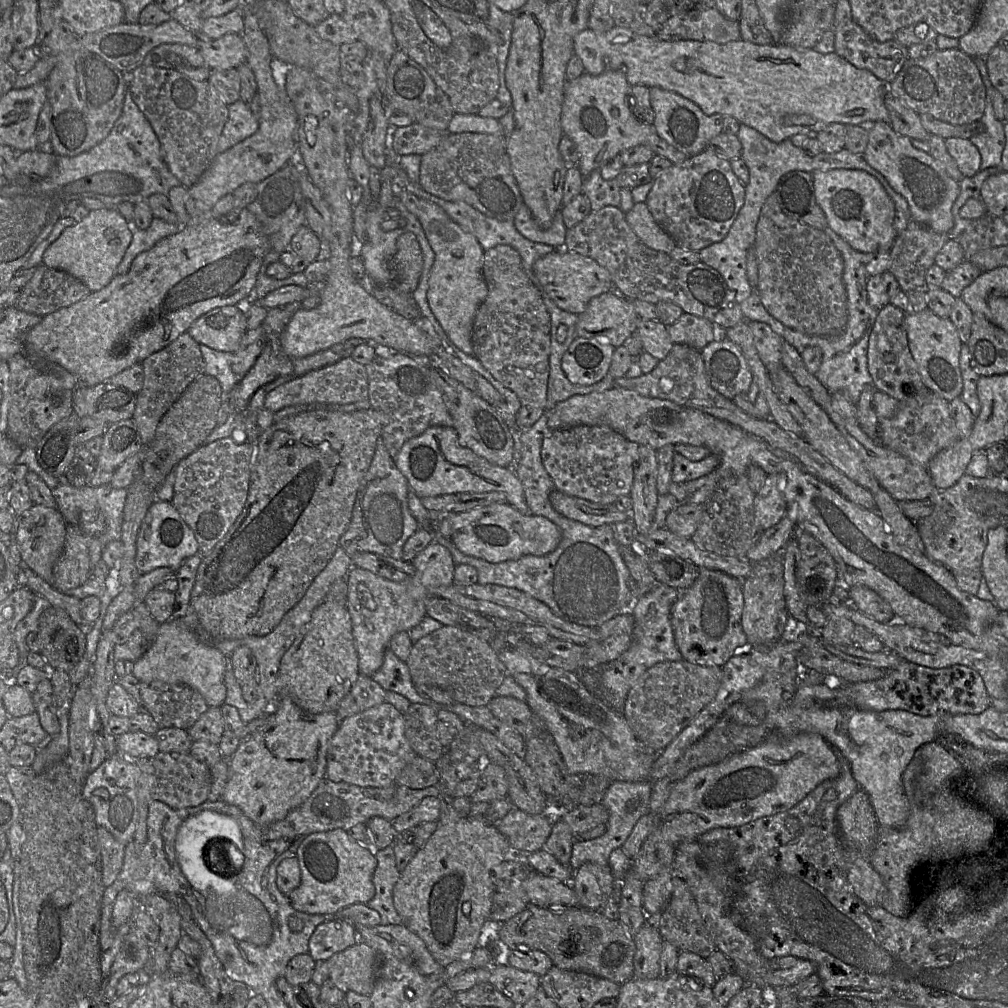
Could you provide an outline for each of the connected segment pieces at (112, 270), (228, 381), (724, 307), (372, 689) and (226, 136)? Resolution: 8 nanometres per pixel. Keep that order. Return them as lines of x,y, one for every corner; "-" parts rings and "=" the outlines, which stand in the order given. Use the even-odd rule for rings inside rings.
116,209
91,210
84,219
67,228
46,249
43,264
69,273
82,281
91,292
98,291
118,274
117,268
131,241
130,222
=
200,344
200,350
205,361
205,374
217,378
227,396
241,379
232,370
235,353
218,351
204,344
=
616,206
592,210
581,222
568,228
564,247
590,257
605,267
616,291
625,298
654,305
669,301
685,313
710,320
715,327
727,329
745,321
745,316
721,274
703,262
680,264
669,254
646,246
626,221
625,213
=
360,673
336,710
338,725
346,717
384,702
386,702
386,690
372,677
=
238,99
228,105
228,119
219,138
217,154
255,134
258,128
258,117
246,102

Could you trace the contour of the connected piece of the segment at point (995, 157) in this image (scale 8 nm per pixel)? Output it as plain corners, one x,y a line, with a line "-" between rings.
987,91
986,94
986,108
979,121
984,125
984,130
969,139
981,154
981,170
999,167
1005,147
1004,121
996,118

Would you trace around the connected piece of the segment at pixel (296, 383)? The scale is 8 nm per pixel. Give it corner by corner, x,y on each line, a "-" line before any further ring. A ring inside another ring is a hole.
348,357
305,375
292,377
266,395
264,406
267,410
276,413
291,406
344,405
365,402
368,401
368,396
369,384
366,365

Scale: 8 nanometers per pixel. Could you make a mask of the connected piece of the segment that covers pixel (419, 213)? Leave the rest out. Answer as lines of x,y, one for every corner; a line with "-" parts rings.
405,188
398,190
398,197
420,222
435,254
427,292
430,309
452,343
464,353
473,355
473,322
479,306
488,294
482,275
485,250
475,236
454,222
439,205
420,198

